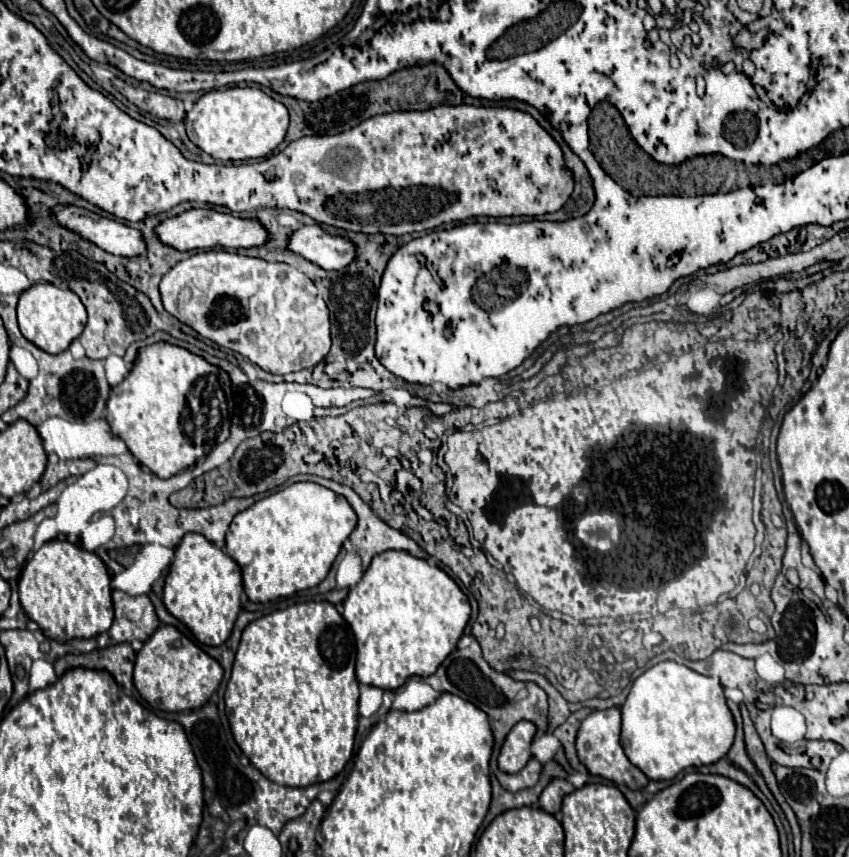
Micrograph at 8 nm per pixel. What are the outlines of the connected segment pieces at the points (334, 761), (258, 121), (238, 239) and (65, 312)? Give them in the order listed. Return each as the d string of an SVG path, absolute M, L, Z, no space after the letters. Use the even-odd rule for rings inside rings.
M331 602L293 604L285 610L277 610L259 620L253 620L243 630L239 650L237 650L235 662L233 662L233 674L227 684L227 692L225 692L227 716L229 716L229 724L231 724L235 742L245 752L245 756L249 756L249 760L261 770L261 774L267 776L271 782L277 782L283 786L309 786L309 784L319 784L319 782L331 780L335 774L339 774L345 768L345 764L349 762L349 758L353 756L355 730L357 730L357 718L359 718L357 702L359 702L359 682L355 678L355 636L349 630L349 624L345 622L345 618L337 612L337 608Z
M233 86L205 92L185 116L187 136L203 152L217 160L251 160L269 156L285 138L289 128L287 108L259 88Z
M213 208L203 210L187 210L175 218L161 222L155 232L161 242L177 248L177 250L197 250L197 248L255 248L263 246L269 240L269 230L257 218L237 218L233 214L217 212Z
M39 282L21 294L17 304L17 318L21 332L29 342L33 342L35 346L39 346L49 354L61 354L75 338L81 336L87 322L87 310L79 300L79 296L69 288L59 288L49 282Z

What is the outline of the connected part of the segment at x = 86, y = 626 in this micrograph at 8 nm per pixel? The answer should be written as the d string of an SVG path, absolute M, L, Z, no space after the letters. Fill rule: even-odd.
M49 540L23 566L19 578L19 598L25 614L41 626L45 636L57 642L69 638L93 638L113 624L111 576L103 560L85 548Z

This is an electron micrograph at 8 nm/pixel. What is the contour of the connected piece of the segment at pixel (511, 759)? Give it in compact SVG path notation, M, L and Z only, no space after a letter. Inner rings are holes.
M521 720L507 734L505 744L499 754L499 768L503 772L519 772L527 760L531 760L531 742L535 738L535 724Z

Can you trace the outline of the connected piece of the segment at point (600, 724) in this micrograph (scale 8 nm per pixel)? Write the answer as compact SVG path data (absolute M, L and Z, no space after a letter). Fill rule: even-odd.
M613 706L607 710L593 710L583 720L577 732L577 754L591 774L603 776L615 784L625 784L631 790L639 790L647 784L647 776L627 760L623 746L619 742L619 730L621 730L621 710L619 708Z

